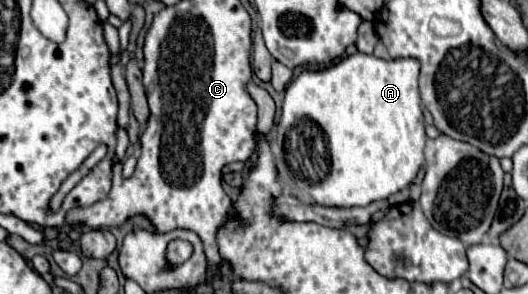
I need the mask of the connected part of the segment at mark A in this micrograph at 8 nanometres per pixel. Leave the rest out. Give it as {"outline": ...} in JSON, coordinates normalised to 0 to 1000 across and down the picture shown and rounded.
{"outline":[[[672,177],[665,190],[653,190],[638,218],[623,231],[604,231],[604,238],[574,238],[551,286],[544,293],[540,340],[536,340],[536,381],[532,408],[525,422],[525,483],[536,503],[536,537],[547,599],[555,605],[559,633],[597,694],[612,701],[638,701],[638,707],[669,707],[669,701],[695,701],[710,680],[729,680],[741,660],[771,639],[782,605],[790,599],[794,571],[801,565],[801,503],[805,503],[805,415],[801,415],[801,374],[797,374],[797,333],[794,333],[794,299],[790,299],[790,265],[794,265],[794,211],[786,197],[741,197],[741,204],[722,204],[706,184],[684,184]]]}

